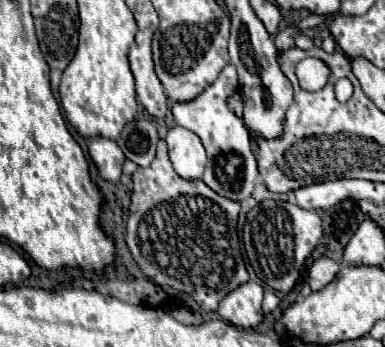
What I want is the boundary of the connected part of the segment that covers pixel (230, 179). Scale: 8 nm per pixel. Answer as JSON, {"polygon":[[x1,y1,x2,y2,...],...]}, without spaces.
{"polygon":[[227,65,219,73,217,81,211,87,207,87,207,91,203,91,201,95,197,95,187,103,173,103,171,111,173,111,173,119,181,127,193,131,203,141,203,147,207,151,207,169,201,179,219,195,233,201,243,201,251,197,259,171,257,171,255,155,251,151,249,131,245,123,227,107,227,99,235,91,237,91,237,71,233,65]]}

